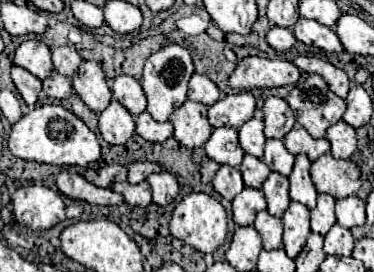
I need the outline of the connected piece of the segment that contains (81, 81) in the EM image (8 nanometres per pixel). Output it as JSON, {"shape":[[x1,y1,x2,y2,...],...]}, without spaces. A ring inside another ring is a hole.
{"shape":[[82,61,80,63,76,75,72,77,72,87,74,87,76,95,94,113,102,113,112,99,104,71,96,65,96,61]]}

